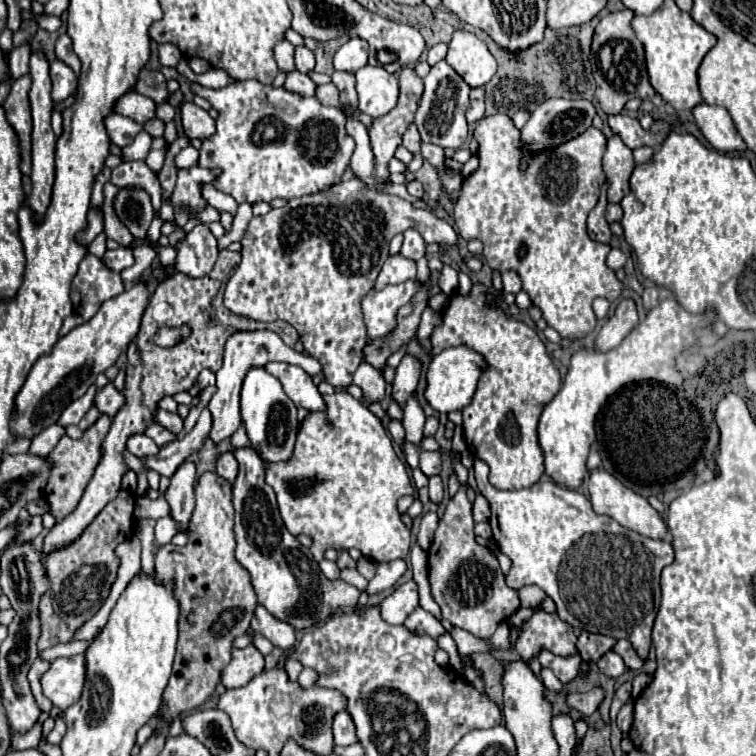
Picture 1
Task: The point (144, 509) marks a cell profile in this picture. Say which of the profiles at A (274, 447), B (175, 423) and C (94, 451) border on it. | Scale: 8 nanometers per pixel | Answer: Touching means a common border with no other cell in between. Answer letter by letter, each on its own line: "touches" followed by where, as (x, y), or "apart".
A: apart
B: apart
C: apart

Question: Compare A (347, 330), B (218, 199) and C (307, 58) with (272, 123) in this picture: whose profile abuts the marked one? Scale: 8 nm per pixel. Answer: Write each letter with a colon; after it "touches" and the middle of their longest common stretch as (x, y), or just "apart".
A: touches (317, 192)
B: touches (226, 194)
C: apart

